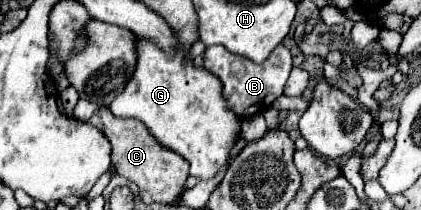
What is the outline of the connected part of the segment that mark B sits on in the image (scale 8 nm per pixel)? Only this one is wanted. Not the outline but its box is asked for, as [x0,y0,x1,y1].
[203,44,291,118]

